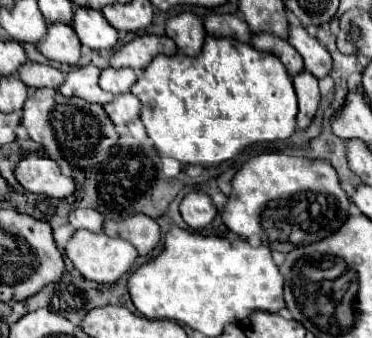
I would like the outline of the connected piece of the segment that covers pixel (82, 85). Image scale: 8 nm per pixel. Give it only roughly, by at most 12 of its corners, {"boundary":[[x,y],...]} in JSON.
{"boundary":[[74,67],[58,89],[66,97],[106,105],[114,95],[98,85],[100,69]]}

